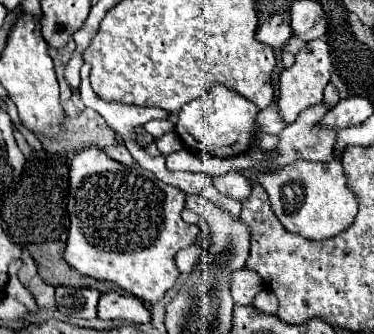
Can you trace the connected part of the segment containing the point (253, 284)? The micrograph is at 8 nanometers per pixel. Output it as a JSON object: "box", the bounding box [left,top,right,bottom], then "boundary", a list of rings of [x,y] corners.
{"box":[232,271,262,305],"boundary":[[[238,271],[234,273],[234,287],[232,287],[232,297],[238,305],[252,305],[254,297],[262,289],[262,279],[254,275],[252,271]]]}

